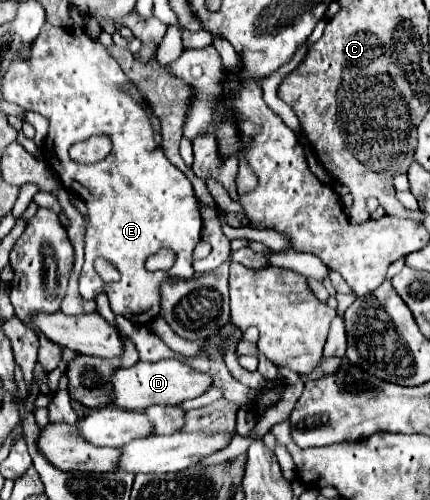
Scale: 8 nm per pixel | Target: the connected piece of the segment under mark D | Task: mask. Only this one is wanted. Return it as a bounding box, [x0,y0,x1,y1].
[112,358,212,410]

